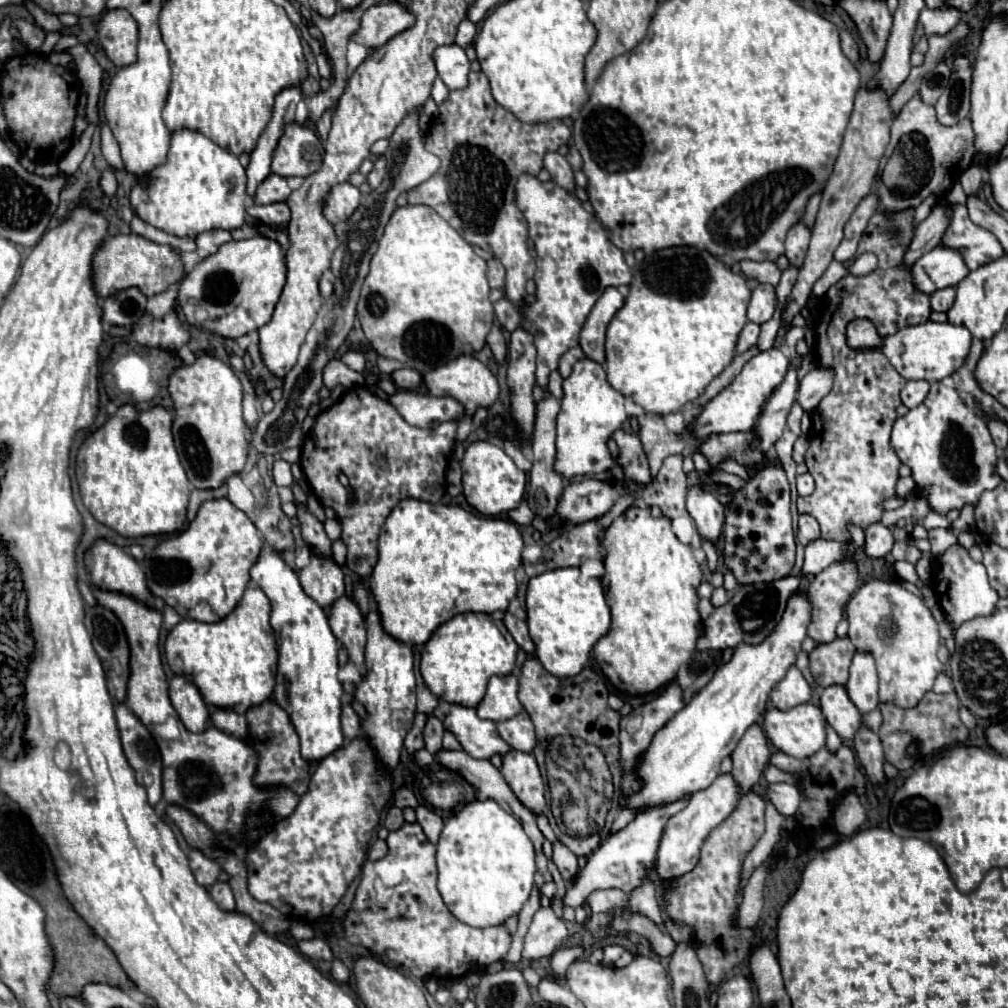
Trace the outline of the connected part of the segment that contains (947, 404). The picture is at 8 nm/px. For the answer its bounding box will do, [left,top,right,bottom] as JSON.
[891,381,1003,517]

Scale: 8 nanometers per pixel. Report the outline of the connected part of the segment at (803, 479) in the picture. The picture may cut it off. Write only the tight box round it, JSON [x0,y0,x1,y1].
[797,473,815,497]

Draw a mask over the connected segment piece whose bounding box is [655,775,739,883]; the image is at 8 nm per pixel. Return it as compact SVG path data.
M719 775L707 789L693 793L687 799L685 809L681 809L677 815L667 819L665 831L659 841L657 861L655 861L657 879L661 883L671 883L675 877L681 877L681 875L693 871L693 867L697 867L697 863L701 859L703 841L715 827L719 827L733 813L733 809L737 807L737 797L739 797L739 791L733 783L733 777Z

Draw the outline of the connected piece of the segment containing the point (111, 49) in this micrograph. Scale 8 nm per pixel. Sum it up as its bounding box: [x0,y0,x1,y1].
[97,9,137,67]

